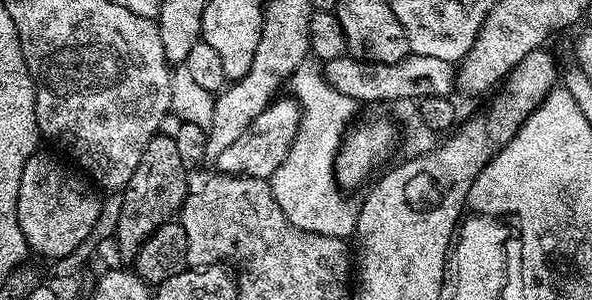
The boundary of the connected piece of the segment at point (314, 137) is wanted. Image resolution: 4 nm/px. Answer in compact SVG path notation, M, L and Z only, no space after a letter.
M299 70L292 77L292 96L302 108L298 133L288 150L288 158L284 158L282 165L271 174L268 183L280 210L284 210L292 226L296 226L301 232L350 238L354 234L358 213L355 205L350 205L342 197L345 195L334 189L334 164L338 162L344 137L351 127L350 119L353 118L354 111L360 108L360 104L336 91L326 81L325 75L318 73L317 76L314 72L306 71Z

